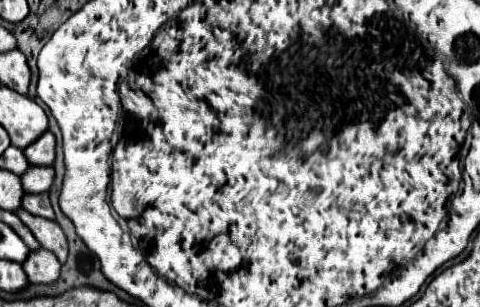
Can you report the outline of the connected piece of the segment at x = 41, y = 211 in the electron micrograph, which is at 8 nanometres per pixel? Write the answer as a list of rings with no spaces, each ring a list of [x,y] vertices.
[[[25,194],[23,198],[23,208],[35,216],[55,220],[55,212],[49,202],[49,194]]]

